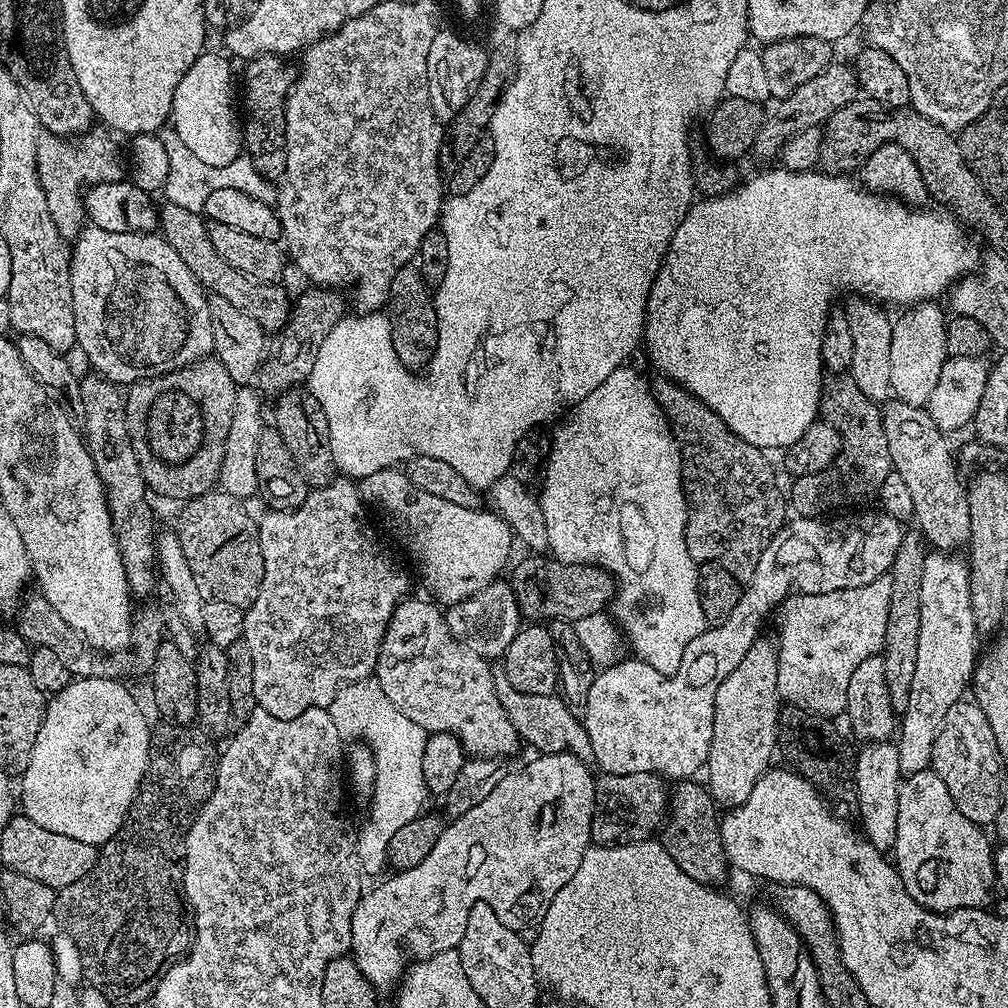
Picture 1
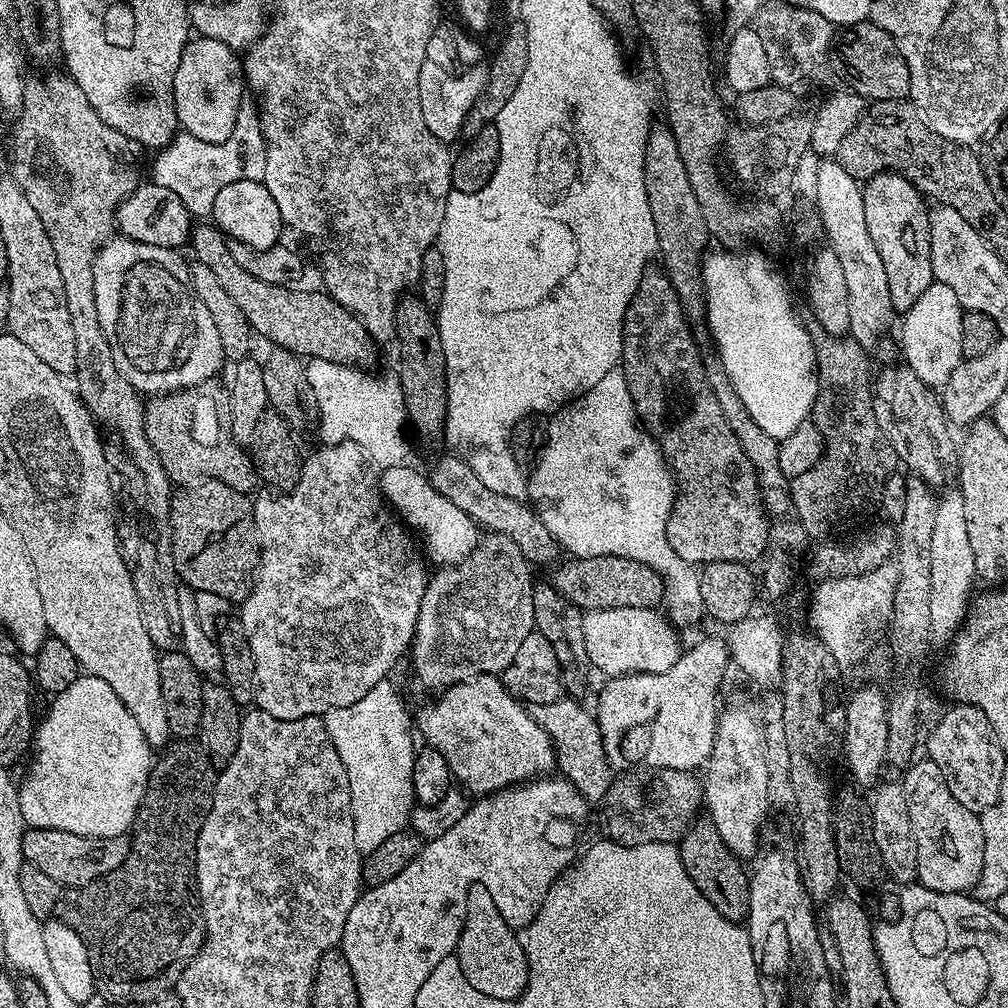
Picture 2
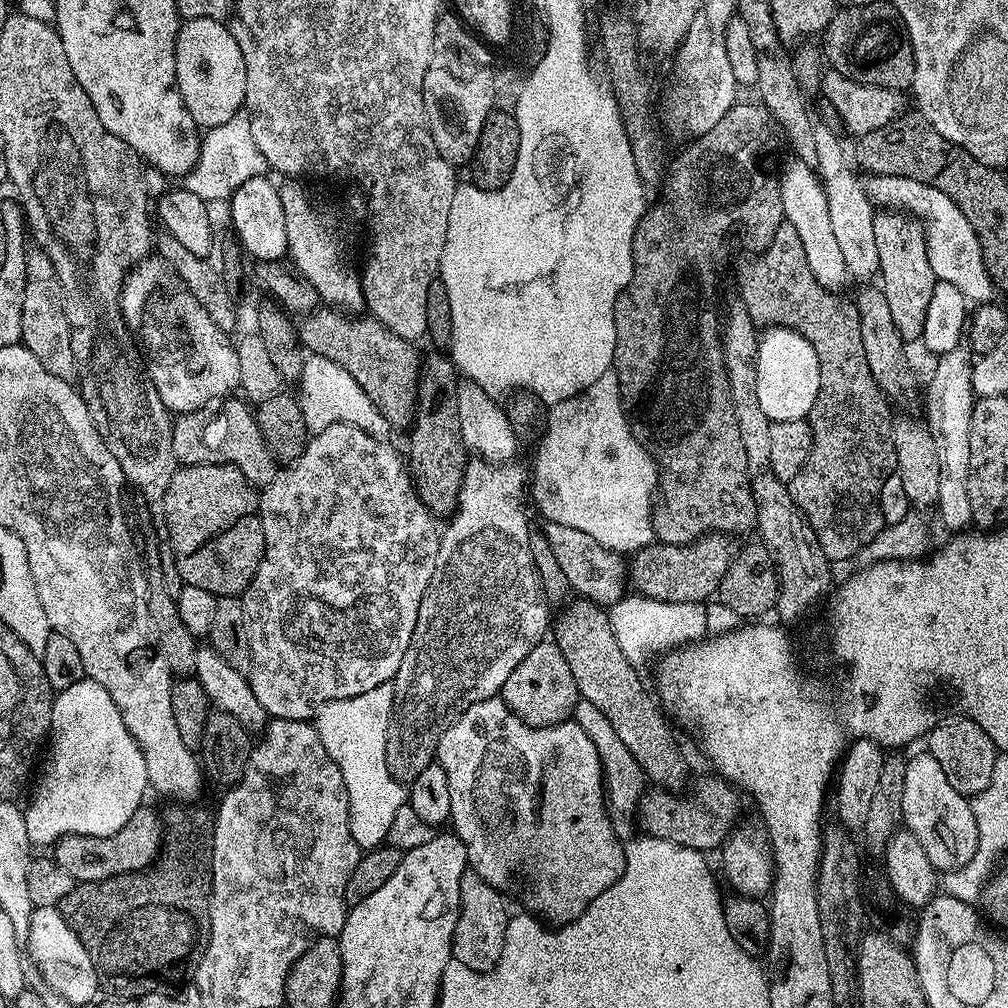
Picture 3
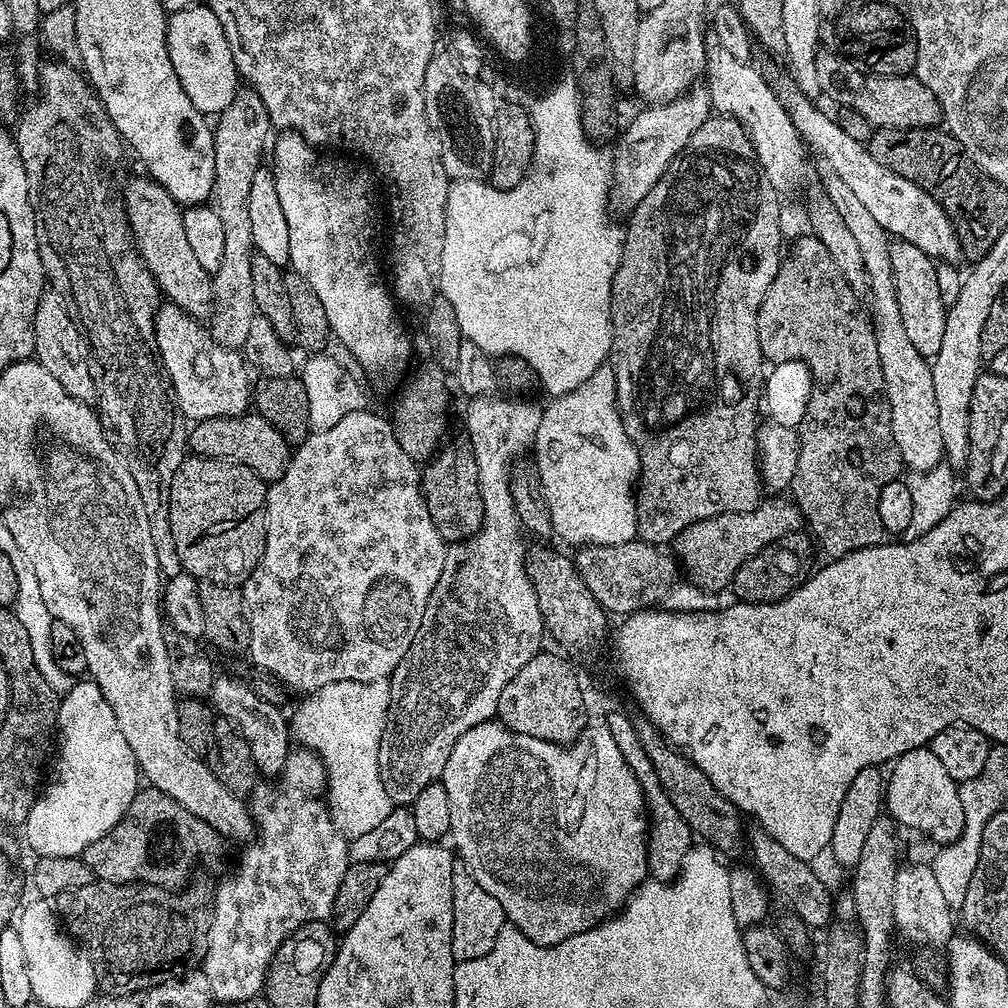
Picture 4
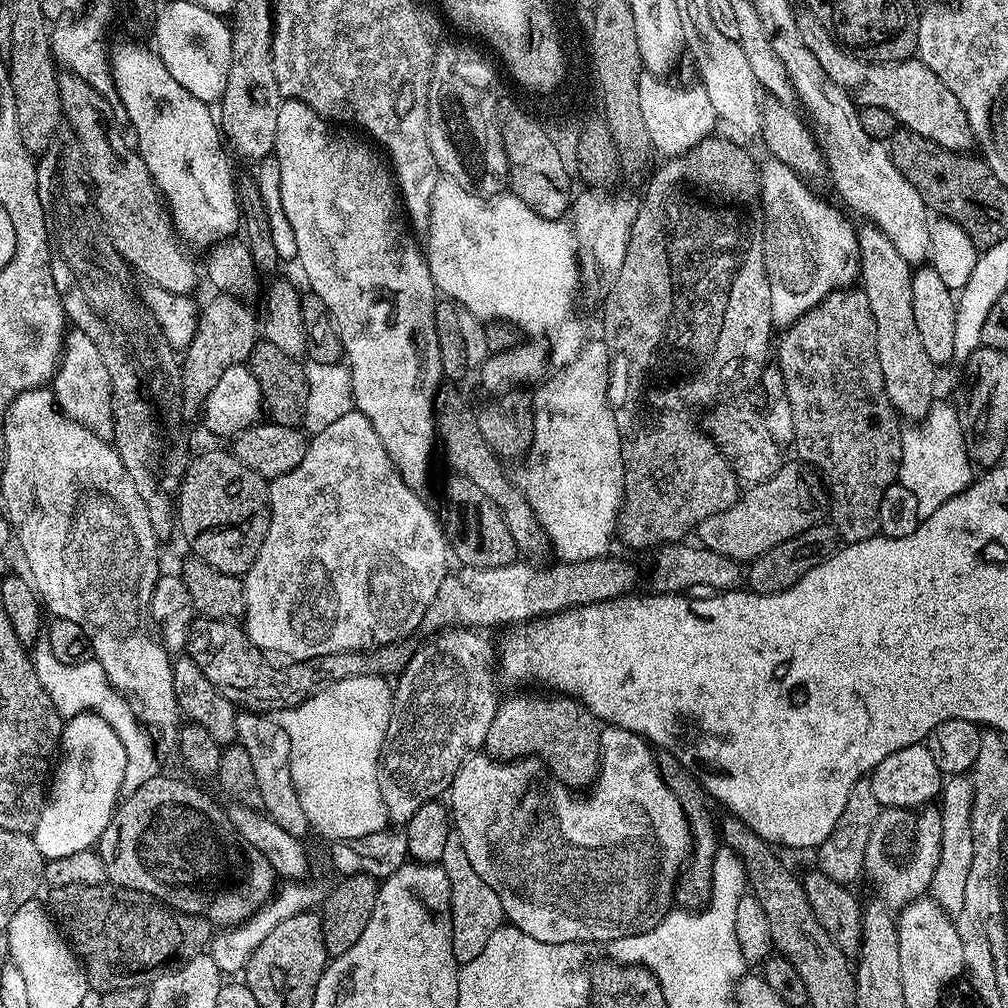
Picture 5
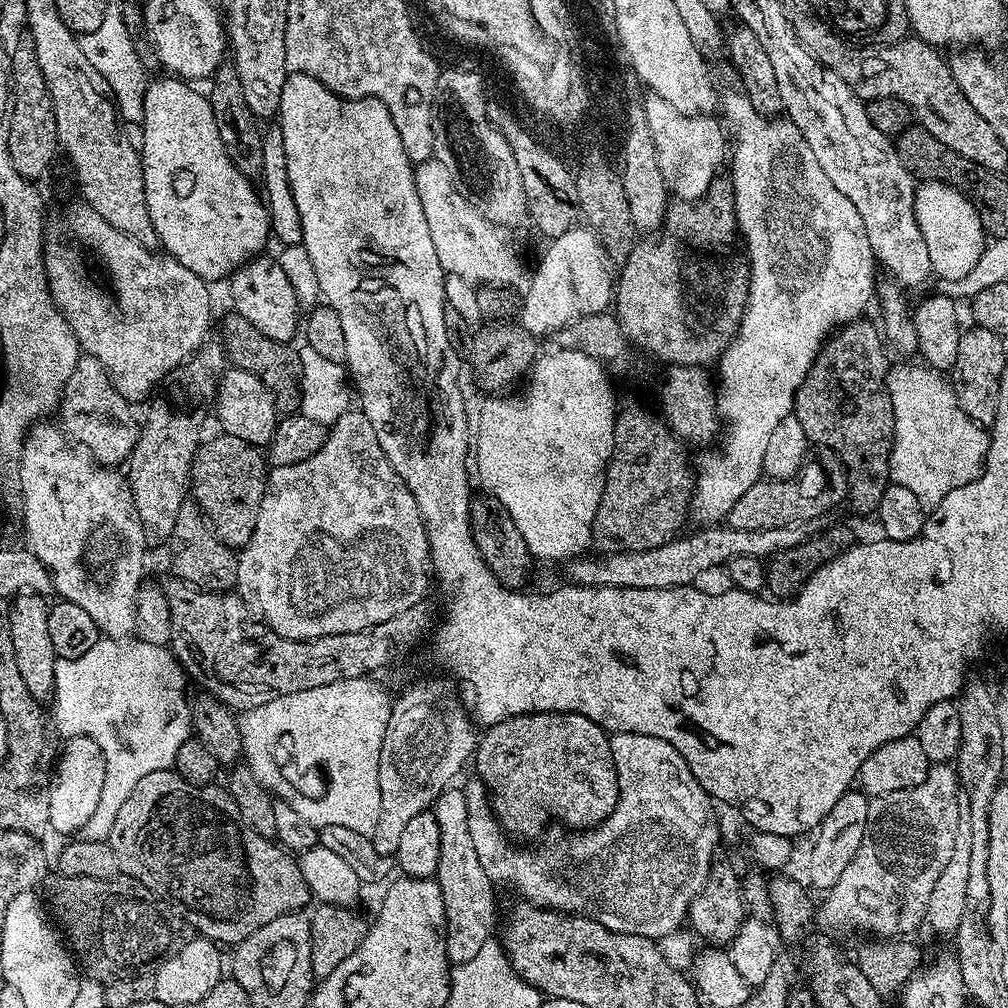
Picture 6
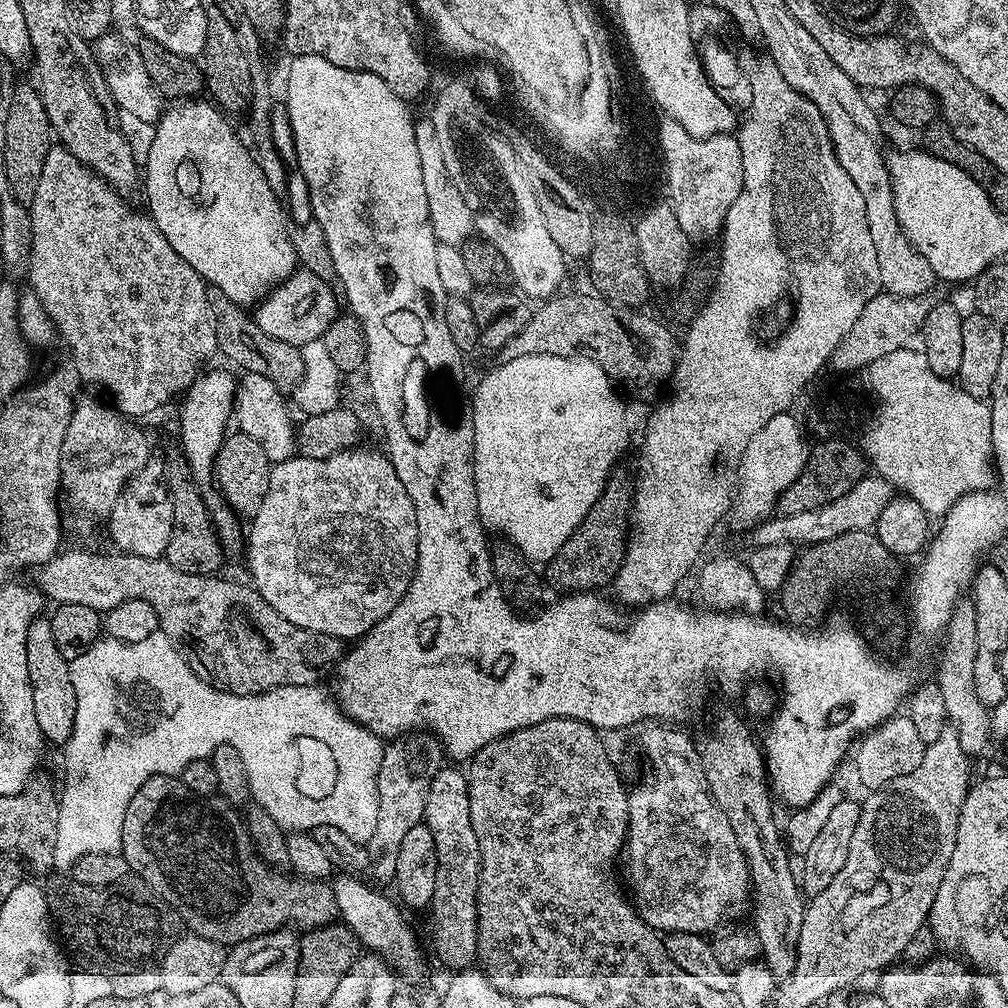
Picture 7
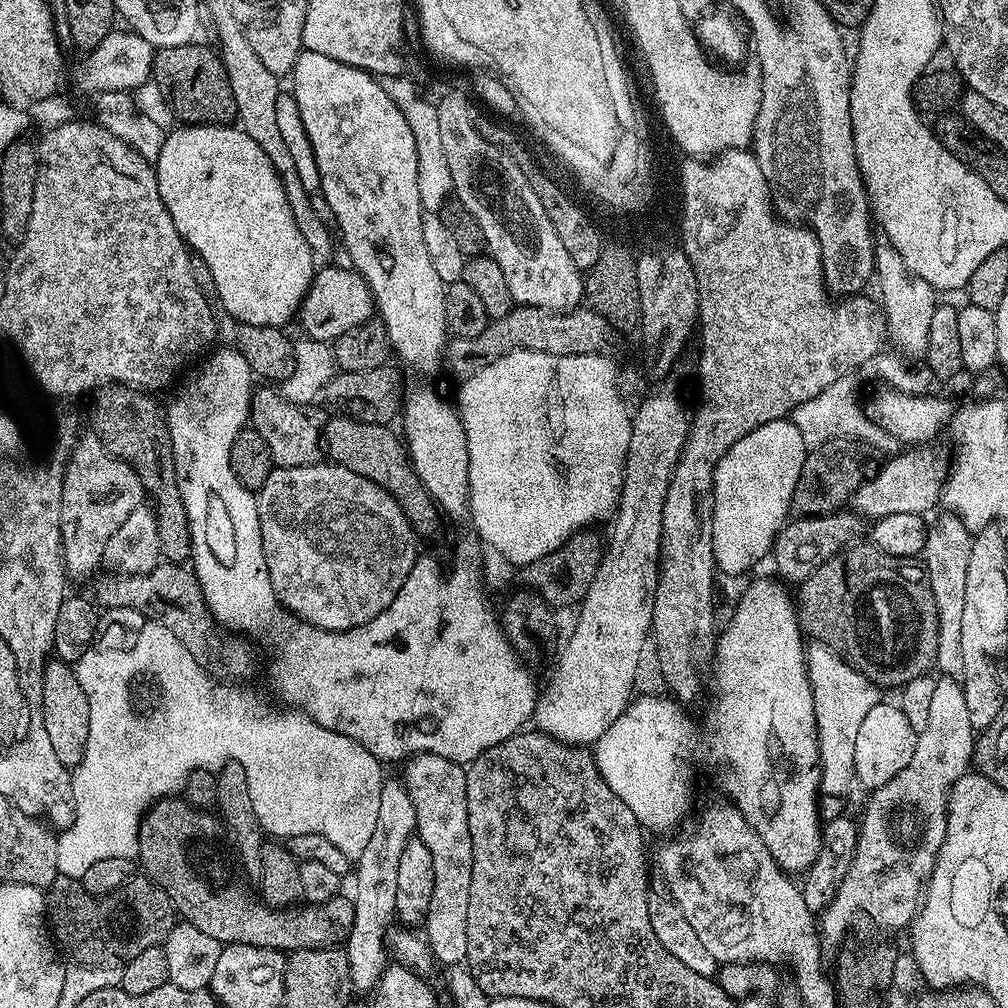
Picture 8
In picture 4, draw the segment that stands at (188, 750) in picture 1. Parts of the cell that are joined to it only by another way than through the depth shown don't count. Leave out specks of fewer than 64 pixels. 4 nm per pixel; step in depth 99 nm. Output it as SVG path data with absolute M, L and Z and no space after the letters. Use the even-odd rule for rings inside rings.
M93 882L86 886L78 886L78 890L66 890L61 896L55 897L54 907L68 935L72 937L73 941L83 945L89 958L92 959L96 983L101 993L121 996L123 992L144 992L156 984L175 980L177 976L185 976L187 972L199 969L206 958L211 924L208 923L208 888L204 888L204 884L196 884L196 888L192 888L192 892L188 892L188 896L180 896L180 900L176 900L176 896L164 896L164 892L156 892L156 888L146 888L143 884Z

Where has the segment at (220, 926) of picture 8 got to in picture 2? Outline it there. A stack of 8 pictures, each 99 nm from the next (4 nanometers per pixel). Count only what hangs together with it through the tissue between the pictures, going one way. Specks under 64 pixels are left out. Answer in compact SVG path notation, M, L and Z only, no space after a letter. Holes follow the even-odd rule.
M28 828L24 834L22 850L24 860L30 866L38 866L42 874L54 878L61 889L81 888L106 874L110 870L118 870L122 862L126 862L130 840L122 836L79 836L70 834L70 830L54 830L53 828Z

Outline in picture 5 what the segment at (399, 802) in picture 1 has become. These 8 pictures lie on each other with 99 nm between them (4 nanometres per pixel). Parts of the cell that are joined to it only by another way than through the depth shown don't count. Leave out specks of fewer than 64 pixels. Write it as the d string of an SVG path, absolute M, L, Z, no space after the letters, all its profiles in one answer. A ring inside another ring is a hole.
M351 676L335 680L332 684L323 685L319 690L312 693L308 699L294 708L283 709L282 732L288 741L290 750L290 774L294 782L294 790L298 794L298 802L302 802L302 810L306 814L311 831L321 832L328 836L329 841L345 840L346 838L362 838L362 834L374 834L383 832L389 827L388 811L386 802L382 802L382 790L378 782L378 770L380 769L380 751L384 745L384 735L390 726L390 710L392 709L393 685L382 676Z

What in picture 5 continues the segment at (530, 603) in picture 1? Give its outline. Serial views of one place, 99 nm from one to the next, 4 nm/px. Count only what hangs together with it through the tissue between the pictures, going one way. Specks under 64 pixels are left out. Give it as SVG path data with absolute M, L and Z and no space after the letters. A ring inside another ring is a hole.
M780 468L779 474L774 478L767 479L766 482L749 485L736 500L734 506L727 507L726 510L719 511L718 514L712 514L704 519L696 529L696 535L699 536L699 543L714 553L720 553L724 557L730 557L732 560L741 562L751 561L766 550L780 545L788 538L804 531L804 524L812 520L812 512L821 510L821 503L812 504L817 498L815 491L812 490L807 478L802 472L783 472Z

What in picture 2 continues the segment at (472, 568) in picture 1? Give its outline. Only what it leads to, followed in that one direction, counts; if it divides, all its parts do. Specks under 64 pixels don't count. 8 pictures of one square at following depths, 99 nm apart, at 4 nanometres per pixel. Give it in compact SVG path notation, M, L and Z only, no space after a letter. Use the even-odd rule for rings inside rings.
M401 462L383 469L379 473L380 489L384 499L395 510L401 521L422 541L425 553L436 566L456 566L468 559L478 543L478 525L450 498L442 498L429 482L423 471L411 468L408 462Z

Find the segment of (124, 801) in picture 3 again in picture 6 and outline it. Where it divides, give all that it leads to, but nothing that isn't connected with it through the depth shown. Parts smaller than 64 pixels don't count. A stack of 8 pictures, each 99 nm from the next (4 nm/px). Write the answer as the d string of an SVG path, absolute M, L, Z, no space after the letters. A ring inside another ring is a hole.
M74 736L59 753L54 765L54 775L50 780L50 818L51 831L79 833L90 822L90 814L94 814L98 806L98 798L102 792L102 781L106 778L106 762L102 758L102 750L88 736Z

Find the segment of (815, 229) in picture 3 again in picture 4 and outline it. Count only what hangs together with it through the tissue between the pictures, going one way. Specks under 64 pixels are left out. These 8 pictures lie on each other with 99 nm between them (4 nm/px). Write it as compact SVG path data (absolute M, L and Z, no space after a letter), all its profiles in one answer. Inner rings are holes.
M713 47L706 56L706 87L712 99L713 109L721 116L732 116L746 130L750 142L754 146L754 154L758 158L760 168L766 174L770 186L774 186L777 194L792 192L800 184L804 172L800 166L800 158L806 153L806 145L801 140L790 114L776 97L775 87L746 60L733 58L727 50Z

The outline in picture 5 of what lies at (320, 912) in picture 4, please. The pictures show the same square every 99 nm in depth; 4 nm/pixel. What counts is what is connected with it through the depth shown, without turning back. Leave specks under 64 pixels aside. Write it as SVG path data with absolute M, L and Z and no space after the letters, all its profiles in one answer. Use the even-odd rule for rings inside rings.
M281 883L272 899L267 900L247 920L242 921L241 924L225 927L211 937L210 955L214 958L214 962L221 974L228 974L228 972L243 973L244 967L248 964L250 954L254 954L254 950L258 950L258 946L262 944L262 938L266 938L266 934L270 934L270 930L274 930L274 926L278 926L278 922L286 922L286 918L294 918L294 914L313 911L321 903L322 892L319 892L314 885L306 883Z

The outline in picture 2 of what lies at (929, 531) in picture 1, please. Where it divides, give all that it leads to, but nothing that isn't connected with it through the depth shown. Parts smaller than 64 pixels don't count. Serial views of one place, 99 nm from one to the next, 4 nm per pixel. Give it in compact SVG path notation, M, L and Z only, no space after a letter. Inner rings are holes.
M897 362L897 364L888 364L880 373L875 373L872 382L872 409L874 418L878 426L882 426L882 434L890 442L892 449L896 451L897 461L904 464L909 469L911 475L919 476L925 484L937 486L944 480L944 467L948 464L948 459L953 459L954 444L952 448L952 436L948 433L950 421L944 415L944 406L941 397L933 389L924 384L916 377L914 370L910 370L907 364Z

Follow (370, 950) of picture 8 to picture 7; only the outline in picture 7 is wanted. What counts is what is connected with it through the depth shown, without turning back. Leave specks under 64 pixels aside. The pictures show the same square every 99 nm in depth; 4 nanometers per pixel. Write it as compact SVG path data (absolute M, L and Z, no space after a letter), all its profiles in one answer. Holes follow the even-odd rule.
M409 732L384 744L378 770L378 823L366 845L372 863L371 875L376 875L380 880L395 881L402 837L410 831L410 826L418 826L423 821L430 782L445 764L444 746L430 732Z

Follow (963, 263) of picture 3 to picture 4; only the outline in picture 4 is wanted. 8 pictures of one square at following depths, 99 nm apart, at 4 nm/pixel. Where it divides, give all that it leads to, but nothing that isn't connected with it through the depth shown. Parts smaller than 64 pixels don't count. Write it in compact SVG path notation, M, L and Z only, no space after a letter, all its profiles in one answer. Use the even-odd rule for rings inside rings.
M784 74L780 81L775 81L774 87L776 97L782 102L786 114L790 114L801 140L821 156L819 159L823 163L834 166L834 174L838 174L838 178L850 186L850 191L865 204L866 210L870 210L878 226L882 226L889 237L910 242L940 262L961 259L956 227L935 198L914 182L902 178L902 174L894 174L894 170L886 170L886 166L881 166L874 159L874 154L870 154L867 143L850 138L829 113L827 116L815 107L814 100L798 88L791 76Z

